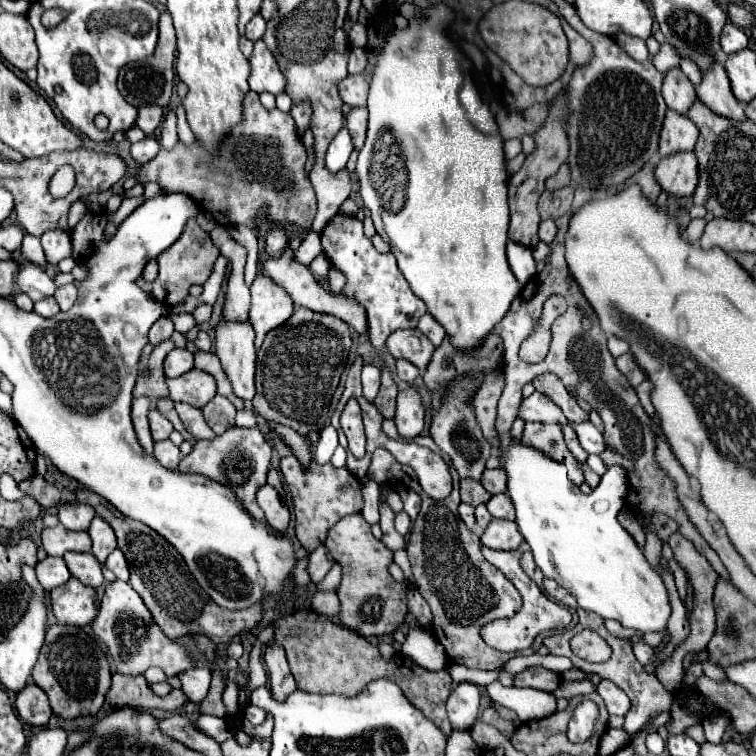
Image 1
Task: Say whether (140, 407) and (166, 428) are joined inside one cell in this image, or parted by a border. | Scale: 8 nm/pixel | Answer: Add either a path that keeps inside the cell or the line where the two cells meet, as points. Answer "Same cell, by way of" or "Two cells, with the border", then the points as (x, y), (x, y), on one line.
Two cells, with the border (154, 407), (151, 408), (151, 411), (148, 415), (148, 419), (151, 436), (155, 442)

